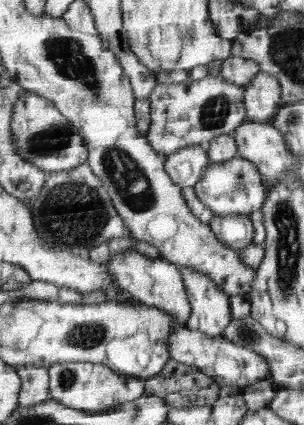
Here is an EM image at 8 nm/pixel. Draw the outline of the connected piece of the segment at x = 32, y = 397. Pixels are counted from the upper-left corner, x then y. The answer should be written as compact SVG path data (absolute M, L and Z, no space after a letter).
M18 366L16 370L22 379L22 390L19 396L21 406L31 407L53 399L48 368Z

